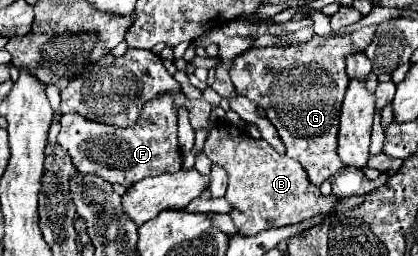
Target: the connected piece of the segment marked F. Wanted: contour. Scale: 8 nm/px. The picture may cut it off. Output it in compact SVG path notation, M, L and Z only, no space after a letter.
M168 95L154 99L142 107L138 123L134 127L110 127L84 119L82 115L60 115L62 131L58 143L72 157L72 163L80 173L94 173L108 183L120 183L124 187L162 173L176 173L180 169L180 147L176 141L176 111Z

